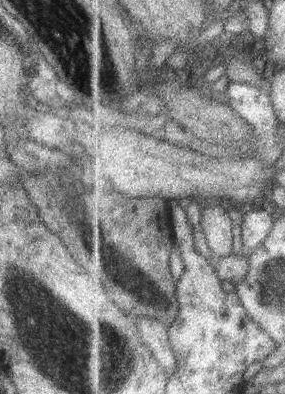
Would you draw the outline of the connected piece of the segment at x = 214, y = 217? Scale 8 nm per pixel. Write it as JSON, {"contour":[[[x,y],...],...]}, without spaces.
{"contour":[[[229,204],[214,207],[207,205],[203,211],[203,229],[209,245],[221,258],[234,255],[234,220],[230,216]]]}

